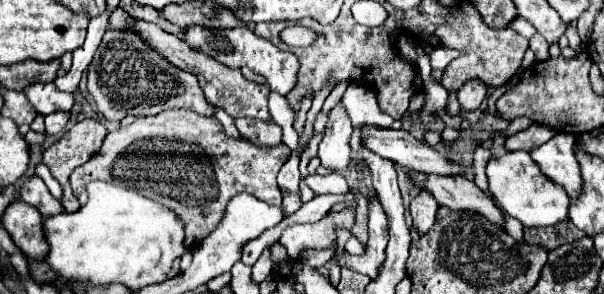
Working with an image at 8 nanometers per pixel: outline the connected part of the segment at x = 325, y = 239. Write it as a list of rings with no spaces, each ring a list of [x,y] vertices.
[[[353,210],[343,212],[329,212],[323,220],[312,224],[295,224],[288,227],[279,239],[279,243],[287,250],[284,260],[275,262],[275,274],[277,278],[289,278],[293,264],[301,258],[301,252],[307,248],[323,250],[327,246],[335,244],[335,230],[347,228],[351,230],[355,222]]]

